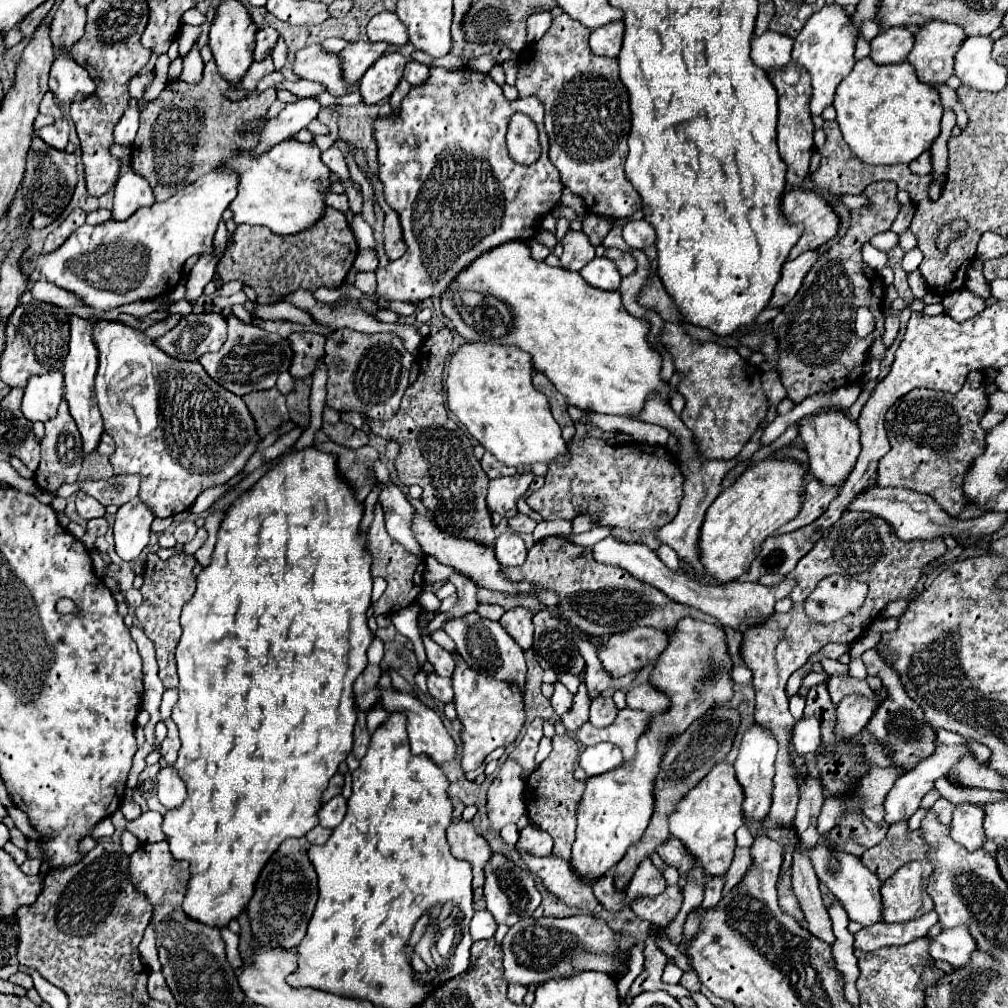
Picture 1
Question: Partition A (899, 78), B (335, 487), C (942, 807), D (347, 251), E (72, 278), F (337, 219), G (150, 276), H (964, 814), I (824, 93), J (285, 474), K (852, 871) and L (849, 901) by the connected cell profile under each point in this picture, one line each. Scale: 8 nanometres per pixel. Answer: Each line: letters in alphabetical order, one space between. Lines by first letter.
A
B J
C
D F
E G
H
I
K L

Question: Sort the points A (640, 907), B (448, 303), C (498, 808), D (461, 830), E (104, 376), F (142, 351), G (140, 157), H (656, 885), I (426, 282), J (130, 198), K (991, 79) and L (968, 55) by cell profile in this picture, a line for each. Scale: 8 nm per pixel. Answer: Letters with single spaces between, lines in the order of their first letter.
A
B
C
D
E F
G
H
I
J
K L

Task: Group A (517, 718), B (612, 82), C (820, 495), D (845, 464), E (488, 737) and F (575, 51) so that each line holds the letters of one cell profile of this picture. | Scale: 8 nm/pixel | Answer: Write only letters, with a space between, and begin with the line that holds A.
A E
B F
C
D

